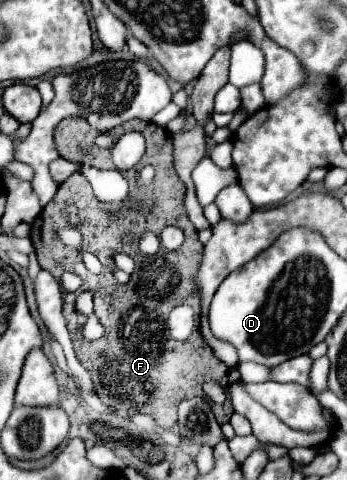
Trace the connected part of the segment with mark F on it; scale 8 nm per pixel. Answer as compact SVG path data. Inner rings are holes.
M143 122L143 136L147 140L147 152L141 162L147 162L155 168L155 182L143 194L143 202L149 200L155 204L153 218L145 218L143 214L139 214L137 222L124 222L116 218L115 212L125 206L99 202L89 182L77 171L59 185L55 198L31 224L31 240L37 244L37 250L39 246L47 250L47 258L41 256L41 252L37 252L37 256L41 264L47 262L47 270L53 276L59 276L59 270L75 272L83 280L79 292L91 290L95 294L95 314L107 334L97 342L87 342L83 338L73 340L73 348L81 364L91 372L95 392L101 402L115 408L117 416L127 418L141 412L153 416L161 426L169 428L177 422L179 400L183 400L185 396L201 396L203 382L217 380L221 386L227 388L227 368L213 356L211 348L207 348L199 330L193 330L191 338L187 338L185 342L175 340L167 330L167 316L175 306L199 304L195 274L201 262L203 244L199 242L197 230L183 208L185 188L173 170L171 134L153 122ZM69 206L77 206L77 227L80 225L79 232L83 237L85 250L93 252L101 260L101 274L91 274L81 262L79 252L63 246L57 234L53 234L53 230L59 226L59 210L67 212ZM111 210L114 215L107 216L107 212ZM143 224L147 224L147 228L153 228L155 232L161 232L165 226L177 226L185 232L185 242L179 250L171 252L161 248L155 256L145 256L137 250L135 242L125 244L121 240L121 234L139 232ZM117 250L125 250L135 260L135 272L127 284L119 284L113 278L113 252Z

